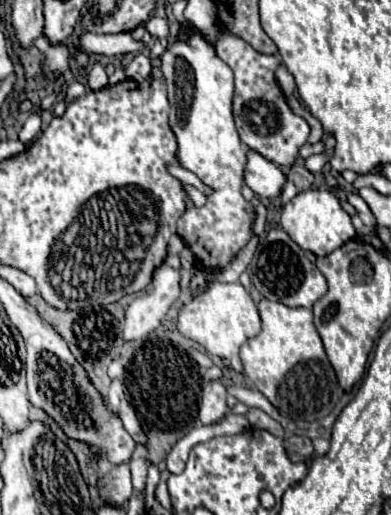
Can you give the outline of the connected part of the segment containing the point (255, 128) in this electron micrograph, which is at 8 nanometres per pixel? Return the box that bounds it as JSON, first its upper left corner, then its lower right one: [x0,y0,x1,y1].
[215,30,309,166]

